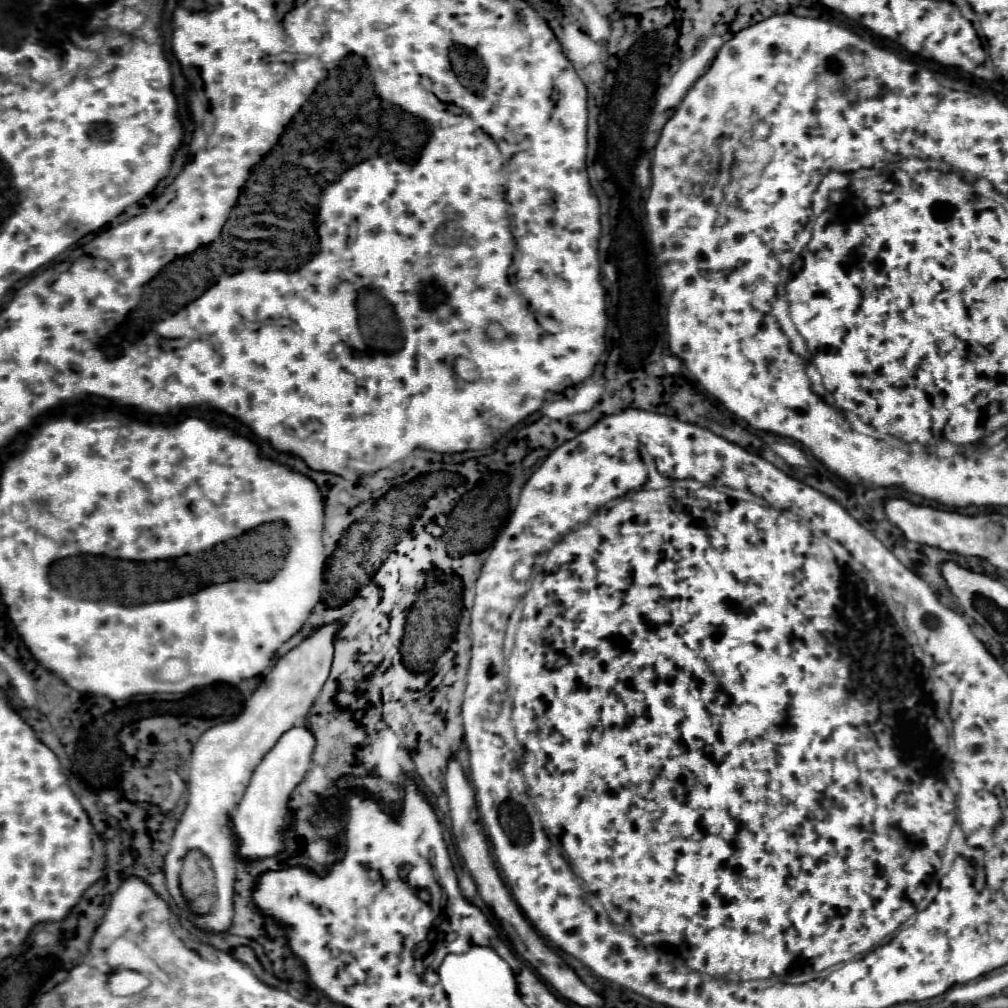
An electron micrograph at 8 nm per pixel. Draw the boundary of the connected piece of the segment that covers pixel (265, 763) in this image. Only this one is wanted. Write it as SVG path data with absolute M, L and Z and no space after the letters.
M305 726L287 730L279 742L265 754L261 764L255 768L253 778L245 790L243 800L233 812L233 834L237 836L237 856L249 864L263 858L273 858L285 850L289 832L289 794L305 778L311 768L315 738Z

